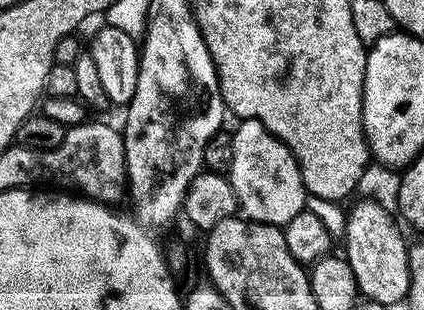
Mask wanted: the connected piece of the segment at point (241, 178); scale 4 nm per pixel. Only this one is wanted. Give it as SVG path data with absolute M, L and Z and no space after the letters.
M245 118L237 125L232 132L232 168L228 177L236 193L239 213L247 221L283 227L305 209L308 197L298 161L291 150L259 121Z

